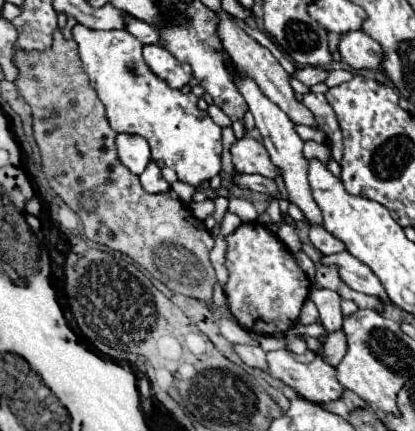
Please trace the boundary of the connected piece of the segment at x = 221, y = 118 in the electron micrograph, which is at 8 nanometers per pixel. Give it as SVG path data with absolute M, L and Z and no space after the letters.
M209 105L209 115L211 115L211 119L219 125L219 127L231 127L231 119L217 107L217 105Z

